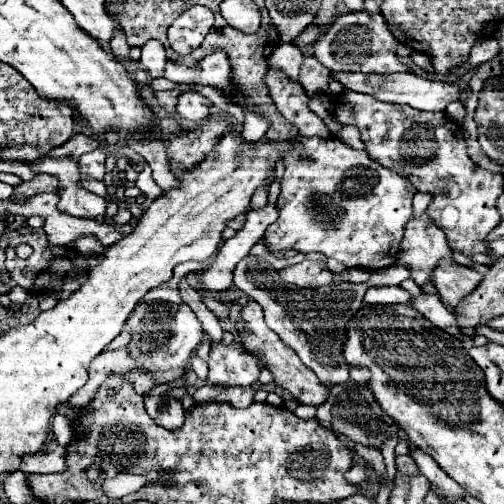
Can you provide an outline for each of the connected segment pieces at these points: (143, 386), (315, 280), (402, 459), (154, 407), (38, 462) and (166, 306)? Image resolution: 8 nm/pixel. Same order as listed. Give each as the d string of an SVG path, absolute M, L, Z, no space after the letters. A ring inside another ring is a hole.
M142 372L142 374L136 374L136 390L138 390L142 396L146 396L154 386L156 386L154 380L150 380L148 376L144 376L144 372Z
M302 260L298 264L290 264L282 270L278 270L282 280L298 286L298 288L320 288L328 286L334 280L334 272L330 272L326 266L314 264L314 260Z
M396 456L396 468L402 476L418 476L420 474L412 456Z
M146 396L144 398L146 412L152 416L152 420L166 430L176 430L184 424L186 412L182 404L176 398L170 396Z
M58 446L52 452L38 452L38 454L30 454L30 456L22 456L20 470L26 474L30 474L30 472L42 472L42 474L64 472L66 456L68 456L68 450L64 446Z
M138 302L130 312L126 324L132 330L132 340L128 344L128 354L136 354L134 360L140 368L152 376L158 384L168 384L186 374L186 366L202 342L202 328L186 304L170 304L170 302Z

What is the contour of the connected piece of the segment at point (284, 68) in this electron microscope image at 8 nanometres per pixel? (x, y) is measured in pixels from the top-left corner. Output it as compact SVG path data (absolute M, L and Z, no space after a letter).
M278 44L274 48L268 64L270 64L270 68L284 72L284 76L288 80L298 82L302 60L304 60L304 54L296 46L292 46L292 44Z

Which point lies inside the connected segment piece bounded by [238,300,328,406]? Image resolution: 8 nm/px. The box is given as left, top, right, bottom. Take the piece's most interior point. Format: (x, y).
(288, 371)

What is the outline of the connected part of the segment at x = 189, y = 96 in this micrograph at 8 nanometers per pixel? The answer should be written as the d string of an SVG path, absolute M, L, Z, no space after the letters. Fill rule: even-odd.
M182 92L178 96L178 104L176 104L176 114L182 120L190 120L190 122L200 122L204 118L208 118L208 106L212 102L208 98L204 98L198 92Z

